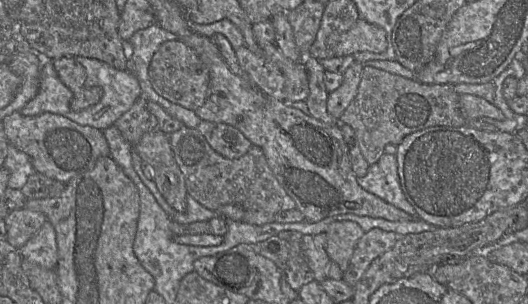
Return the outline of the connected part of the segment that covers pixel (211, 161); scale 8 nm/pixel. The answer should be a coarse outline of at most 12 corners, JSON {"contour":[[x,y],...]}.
{"contour":[[198,129],[170,134],[187,193],[219,214],[264,225],[296,208],[252,144],[216,152]]}

